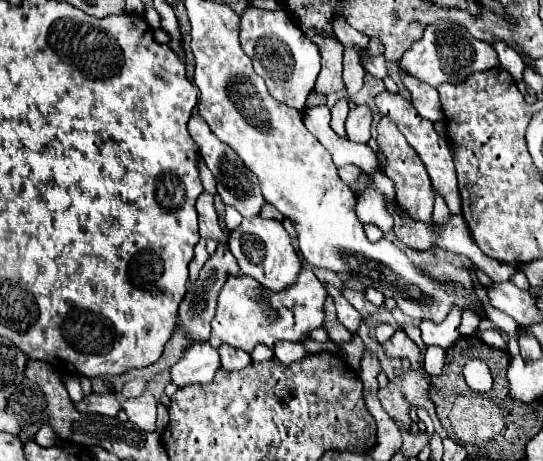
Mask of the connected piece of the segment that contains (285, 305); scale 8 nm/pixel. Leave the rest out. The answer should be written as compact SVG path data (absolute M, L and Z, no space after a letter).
M302 268L297 282L281 292L265 290L255 278L239 274L229 276L225 282L219 302L217 302L217 314L211 322L211 340L209 344L213 348L219 348L221 344L229 344L233 348L241 348L245 352L251 352L259 342L267 348L273 348L275 342L289 340L289 342L301 342L309 338L309 332L323 326L325 320L325 298L327 292L317 276L308 269Z

